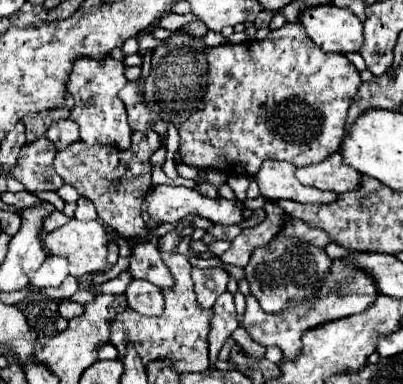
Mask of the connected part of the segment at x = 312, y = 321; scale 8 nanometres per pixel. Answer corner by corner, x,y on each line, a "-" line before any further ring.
332,260
332,266
326,272
318,292
314,292
312,300
288,302
280,312
266,314
260,308
260,304
256,302
256,298
252,294
248,294
246,296
246,310
244,310
244,316
242,316
242,328
250,334
250,338
254,342
258,342
262,346
280,346
283,356
292,360
302,350
301,337
306,330
322,326
326,322
338,320
338,318
348,318
348,316
360,314
366,308
370,308
376,302
378,296
380,296
380,290
376,288
370,274
366,274
364,270
352,266
344,260

